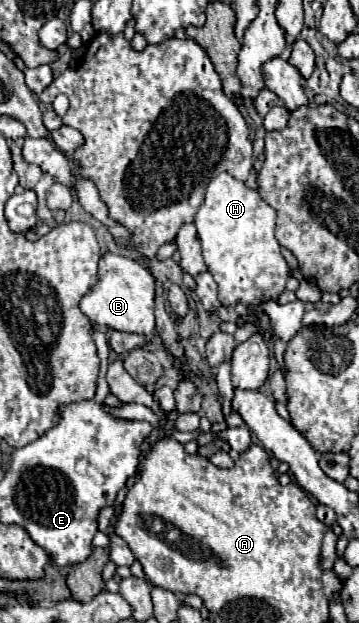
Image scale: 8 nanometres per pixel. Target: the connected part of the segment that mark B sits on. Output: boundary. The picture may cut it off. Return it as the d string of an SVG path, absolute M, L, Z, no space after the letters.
M105 254L99 262L99 282L91 288L89 294L81 300L81 310L93 324L107 326L111 330L127 332L127 334L155 334L155 278L153 274L141 266L139 262Z

